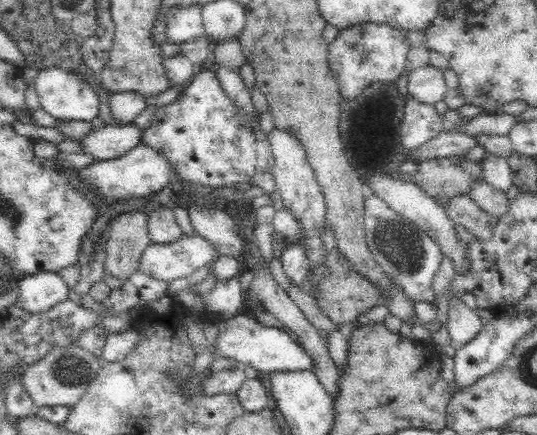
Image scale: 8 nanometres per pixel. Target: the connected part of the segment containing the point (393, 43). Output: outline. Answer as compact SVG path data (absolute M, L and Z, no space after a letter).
M362 22L339 30L337 37L328 45L327 60L329 61L329 70L331 75L336 78L338 90L341 98L357 98L370 84L380 82L380 84L389 84L396 82L401 73L405 70L404 63L406 55L410 49L410 43L406 38L406 30L390 27L385 23Z

